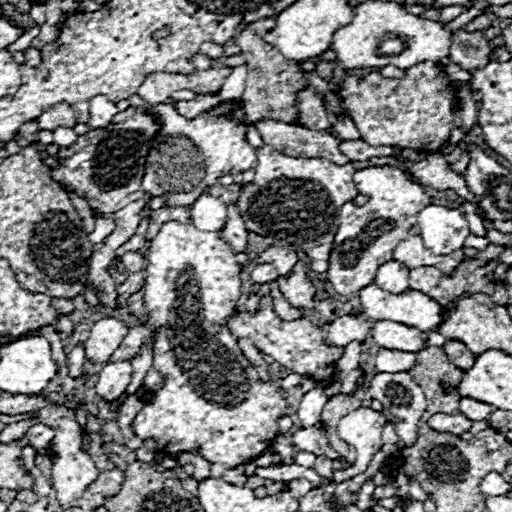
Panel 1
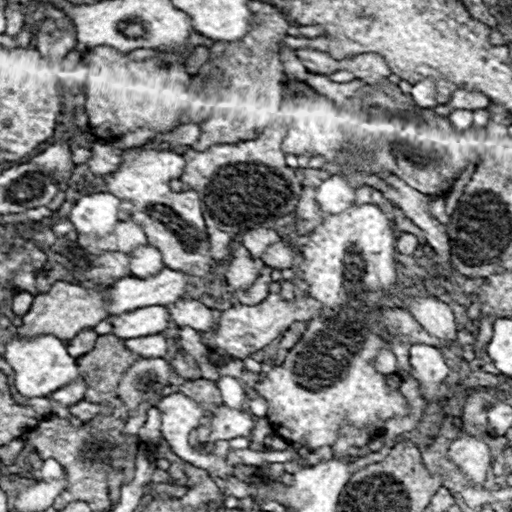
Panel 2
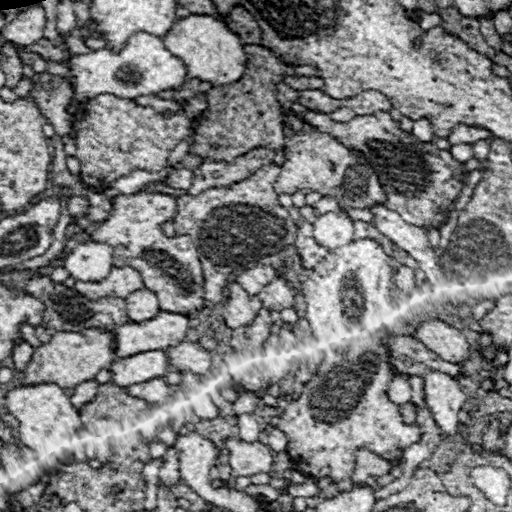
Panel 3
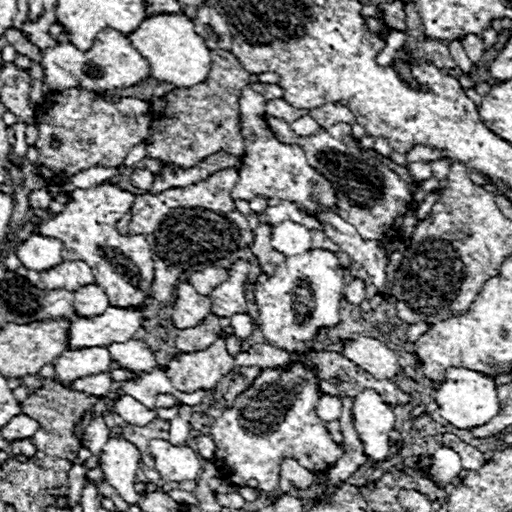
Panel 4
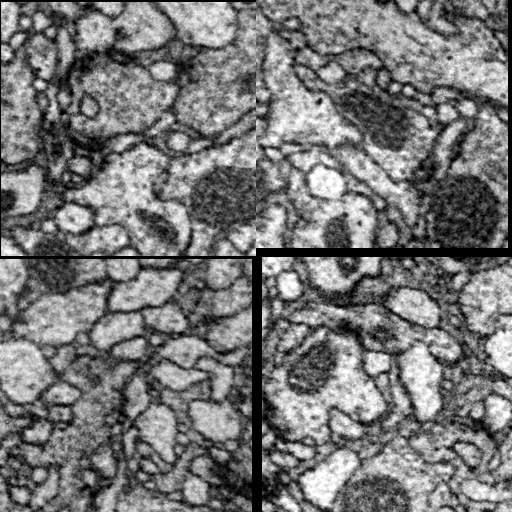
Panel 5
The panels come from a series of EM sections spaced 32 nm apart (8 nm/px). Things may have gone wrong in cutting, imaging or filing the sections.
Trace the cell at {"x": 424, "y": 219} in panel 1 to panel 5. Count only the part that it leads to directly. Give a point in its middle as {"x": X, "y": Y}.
{"x": 73, "y": 218}

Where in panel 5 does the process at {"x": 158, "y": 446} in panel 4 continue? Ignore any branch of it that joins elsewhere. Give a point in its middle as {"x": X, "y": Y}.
{"x": 218, "y": 421}

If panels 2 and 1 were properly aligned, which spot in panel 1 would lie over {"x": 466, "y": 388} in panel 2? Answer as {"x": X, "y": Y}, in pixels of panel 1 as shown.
{"x": 76, "y": 406}

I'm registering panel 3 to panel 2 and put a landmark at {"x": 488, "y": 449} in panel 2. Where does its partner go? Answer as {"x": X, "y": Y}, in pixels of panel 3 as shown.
{"x": 508, "y": 474}

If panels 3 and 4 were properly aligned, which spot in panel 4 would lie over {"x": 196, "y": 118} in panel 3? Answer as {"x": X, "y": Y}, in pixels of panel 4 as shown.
{"x": 158, "y": 118}

